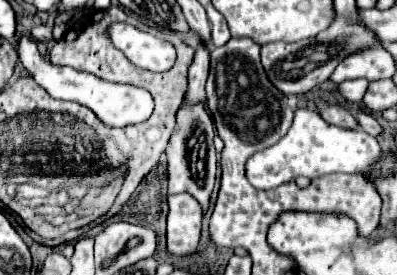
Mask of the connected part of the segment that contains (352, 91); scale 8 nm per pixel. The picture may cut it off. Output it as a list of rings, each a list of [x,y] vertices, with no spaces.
[[[350,79],[350,81],[342,81],[338,85],[338,91],[348,103],[360,103],[364,93],[366,93],[366,87],[368,87],[368,81],[364,81],[364,79]]]

